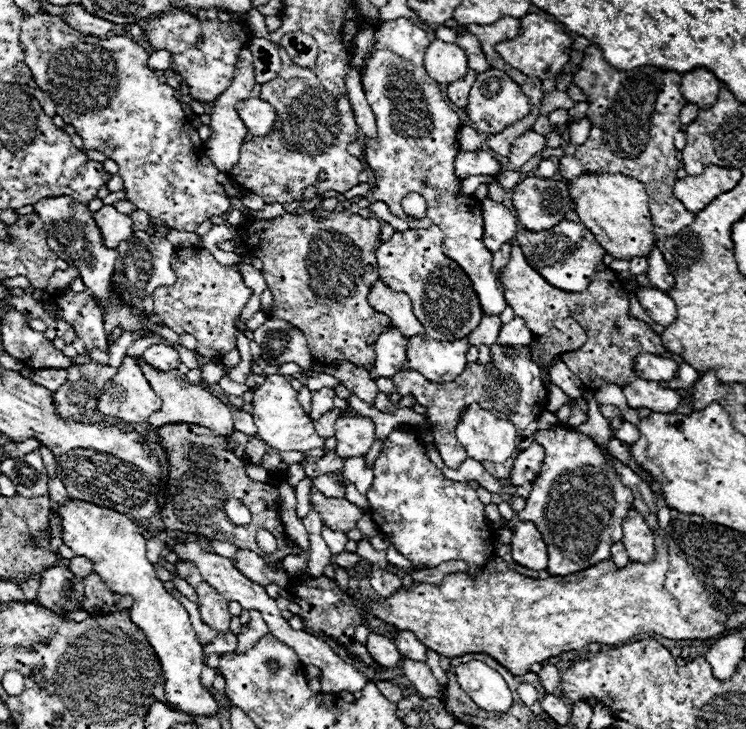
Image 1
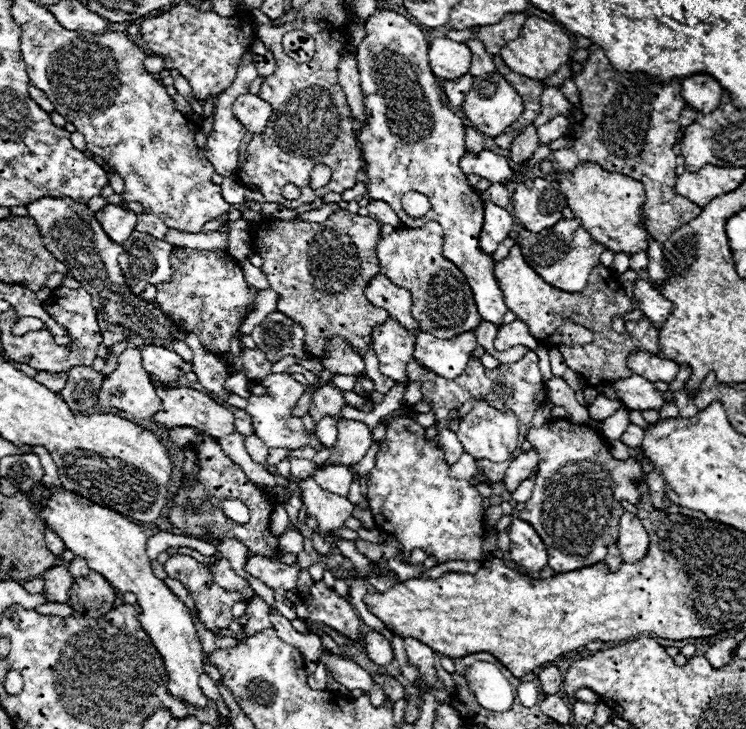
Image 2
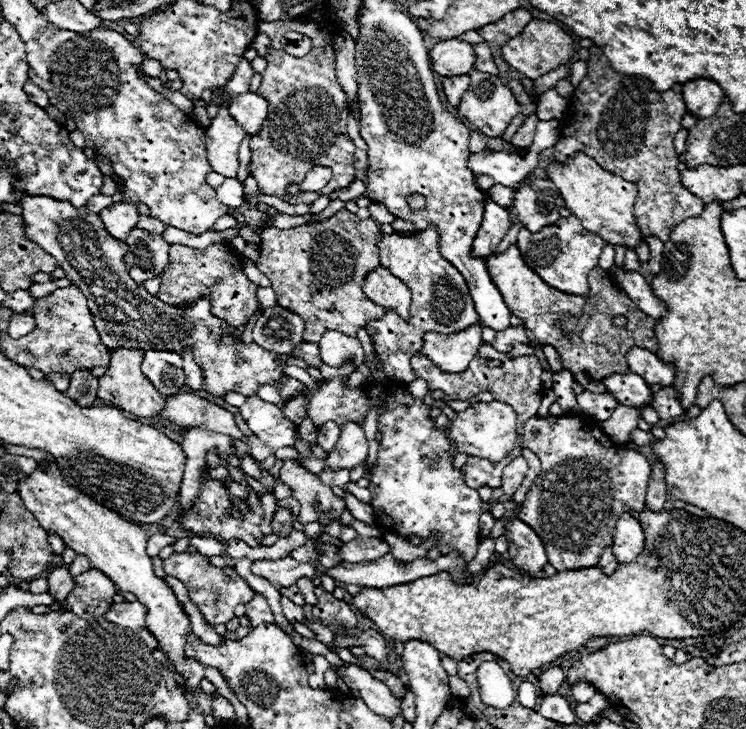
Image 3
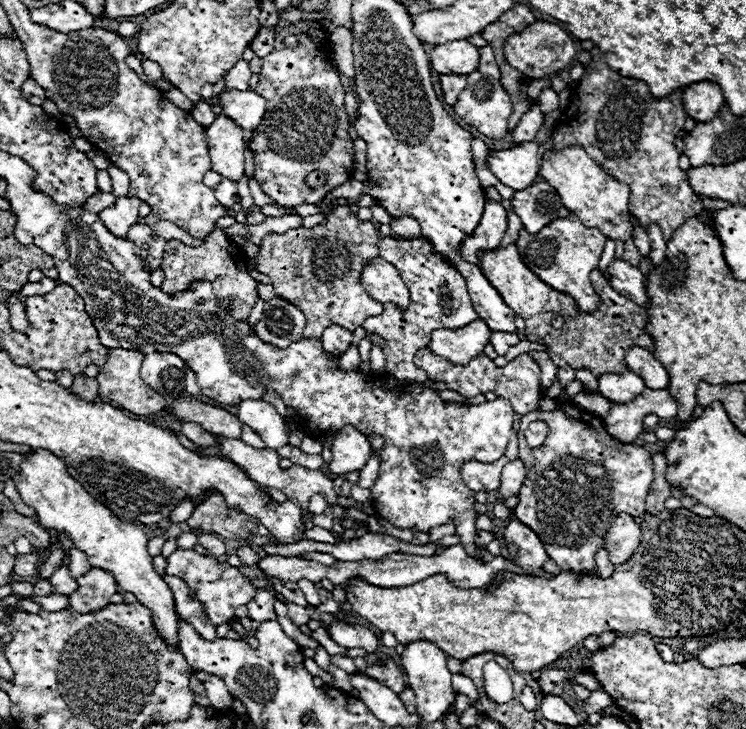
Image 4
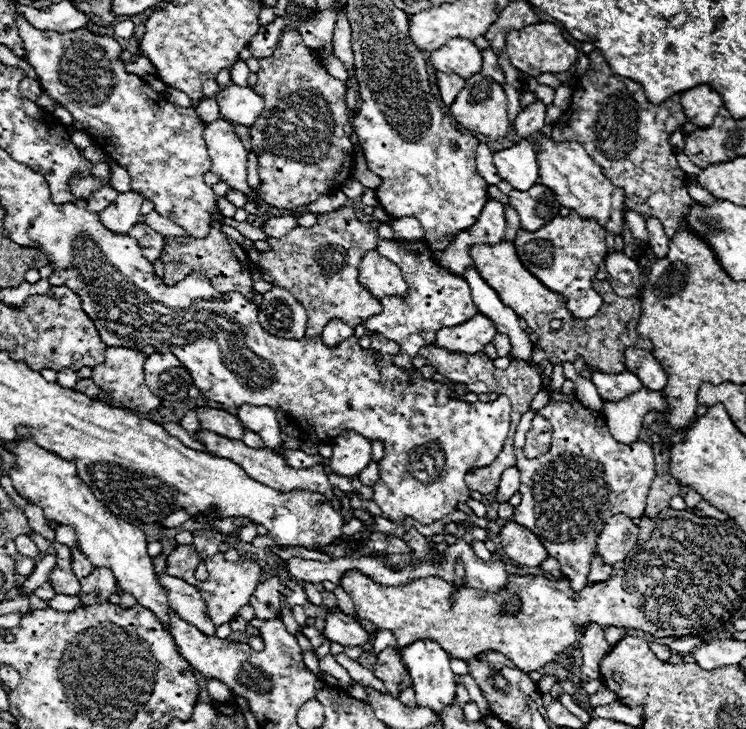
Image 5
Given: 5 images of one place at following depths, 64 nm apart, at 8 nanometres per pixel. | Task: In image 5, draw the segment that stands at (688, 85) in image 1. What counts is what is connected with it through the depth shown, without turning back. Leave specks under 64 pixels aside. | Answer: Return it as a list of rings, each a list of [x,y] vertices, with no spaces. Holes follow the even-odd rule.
[[[696,86],[692,90],[682,92],[682,106],[686,110],[688,122],[696,124],[698,128],[704,128],[714,122],[724,102],[722,96],[712,86]]]

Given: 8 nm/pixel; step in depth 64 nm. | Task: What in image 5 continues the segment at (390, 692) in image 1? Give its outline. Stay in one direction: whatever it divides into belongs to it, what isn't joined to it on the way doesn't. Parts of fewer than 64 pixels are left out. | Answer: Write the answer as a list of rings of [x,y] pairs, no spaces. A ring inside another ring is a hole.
[[[384,648],[378,654],[378,660],[376,660],[372,672],[374,672],[374,676],[378,680],[384,682],[386,690],[392,692],[394,696],[398,696],[400,684],[408,678],[408,672],[406,672],[406,668],[404,668],[404,664],[400,660],[400,654],[394,648]]]

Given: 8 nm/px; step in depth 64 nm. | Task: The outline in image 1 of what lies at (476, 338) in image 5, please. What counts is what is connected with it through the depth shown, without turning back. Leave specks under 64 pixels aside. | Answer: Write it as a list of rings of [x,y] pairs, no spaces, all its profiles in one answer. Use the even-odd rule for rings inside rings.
[[[414,336],[408,342],[402,370],[416,370],[434,384],[450,382],[462,372],[468,348],[468,338],[458,342],[438,342],[428,336]]]

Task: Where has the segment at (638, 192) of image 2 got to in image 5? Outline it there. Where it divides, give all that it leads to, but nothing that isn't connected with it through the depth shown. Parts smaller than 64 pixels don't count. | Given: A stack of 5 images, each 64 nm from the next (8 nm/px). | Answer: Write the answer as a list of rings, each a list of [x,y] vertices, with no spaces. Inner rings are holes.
[[[540,134],[538,136],[538,170],[540,170],[540,184],[552,188],[556,198],[558,198],[558,202],[564,208],[574,210],[584,220],[586,218],[596,218],[596,222],[610,234],[622,234],[622,228],[624,228],[624,190],[614,186],[602,174],[602,168],[586,154],[582,144],[578,144],[578,142],[558,142],[556,144],[550,138],[546,138],[544,134]]]

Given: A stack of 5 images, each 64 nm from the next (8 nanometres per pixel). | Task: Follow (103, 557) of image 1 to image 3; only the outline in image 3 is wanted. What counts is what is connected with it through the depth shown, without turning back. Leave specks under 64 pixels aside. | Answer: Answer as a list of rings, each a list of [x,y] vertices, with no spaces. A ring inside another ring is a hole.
[[[40,464],[32,476],[18,482],[18,494],[22,496],[24,506],[38,518],[42,528],[58,534],[76,554],[88,556],[90,568],[104,572],[118,590],[132,592],[138,602],[146,606],[146,626],[156,638],[158,646],[164,650],[164,654],[168,654],[174,670],[182,676],[180,684],[186,690],[198,690],[200,680],[204,678],[204,666],[184,654],[186,640],[192,634],[190,618],[174,592],[168,588],[168,584],[152,572],[152,558],[146,554],[148,536],[142,532],[142,528],[100,506],[78,488],[68,486],[66,480],[62,480],[60,468],[56,464],[50,468],[50,472],[46,472],[46,466]]]

